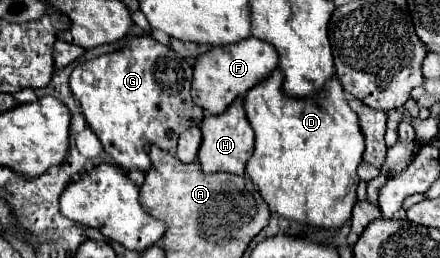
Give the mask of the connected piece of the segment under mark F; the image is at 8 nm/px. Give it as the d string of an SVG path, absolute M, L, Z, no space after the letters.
M254 36L232 46L216 46L200 54L194 64L192 100L200 108L204 108L206 114L222 114L234 102L234 98L246 94L252 86L260 84L260 80L268 78L276 68L278 68L276 48Z

